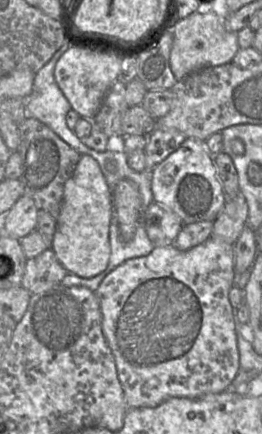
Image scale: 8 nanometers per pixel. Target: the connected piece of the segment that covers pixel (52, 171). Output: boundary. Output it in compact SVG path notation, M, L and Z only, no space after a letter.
M27 117L19 125L19 134L20 142L17 151L22 159L22 173L19 180L23 184L24 195L31 197L35 202L38 211L36 230L38 230L43 237L47 247L52 249L57 220L63 200L64 186L79 163L81 154L62 140L51 128L32 117Z

